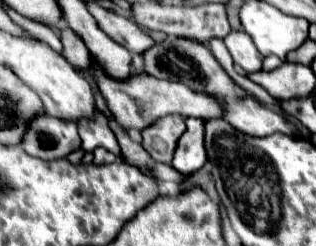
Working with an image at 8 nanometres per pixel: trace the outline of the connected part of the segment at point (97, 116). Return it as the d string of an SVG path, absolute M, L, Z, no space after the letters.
M98 107L94 111L94 121L78 121L78 133L80 133L80 139L82 139L84 151L94 151L96 147L106 147L118 159L122 159L118 139L108 125L108 117Z

